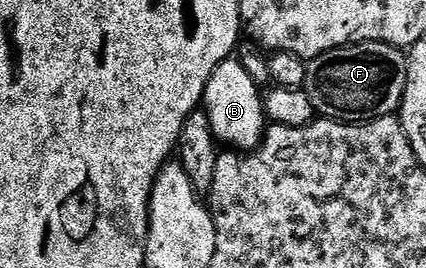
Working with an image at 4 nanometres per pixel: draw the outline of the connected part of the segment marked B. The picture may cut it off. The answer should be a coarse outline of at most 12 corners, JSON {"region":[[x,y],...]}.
{"region":[[237,57],[202,94],[223,147],[253,152],[268,129],[264,98]]}

